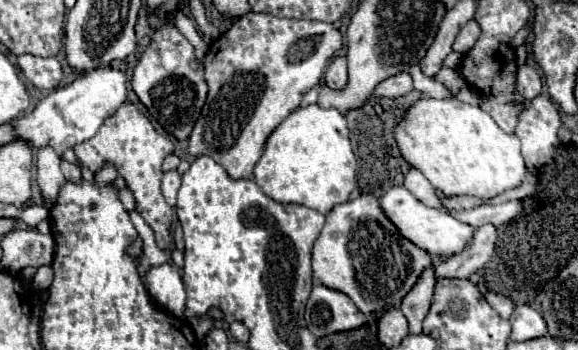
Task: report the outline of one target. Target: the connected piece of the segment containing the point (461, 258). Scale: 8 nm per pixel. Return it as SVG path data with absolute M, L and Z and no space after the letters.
M482 224L474 234L472 246L468 246L462 254L456 254L434 266L436 276L438 278L470 278L470 276L474 276L494 254L496 240L498 240L496 226Z

